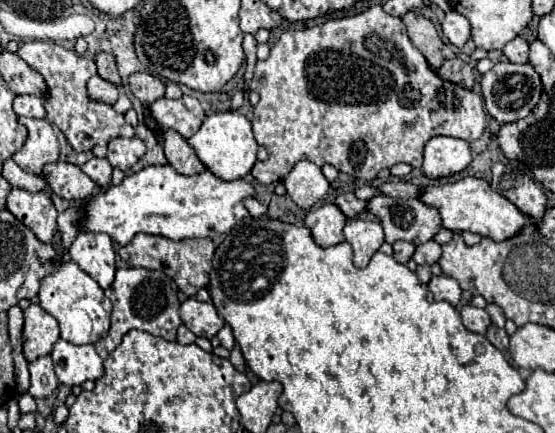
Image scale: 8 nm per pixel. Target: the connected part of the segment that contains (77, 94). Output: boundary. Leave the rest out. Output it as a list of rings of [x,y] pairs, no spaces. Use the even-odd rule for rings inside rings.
[[[31,40],[25,42],[17,54],[35,68],[47,82],[47,96],[45,96],[45,108],[47,108],[47,120],[53,122],[69,140],[69,144],[75,150],[91,150],[95,144],[107,146],[113,138],[131,138],[135,136],[133,126],[123,120],[123,114],[117,114],[111,106],[93,102],[87,96],[87,80],[97,74],[95,62],[91,58],[83,58],[55,42],[43,42],[43,40]]]

